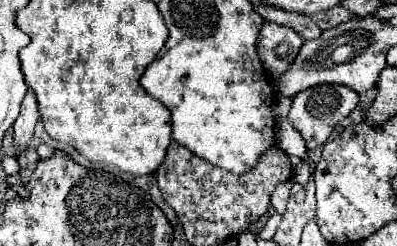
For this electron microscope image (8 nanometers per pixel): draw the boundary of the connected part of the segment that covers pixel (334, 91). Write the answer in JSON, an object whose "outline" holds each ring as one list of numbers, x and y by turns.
{"outline":[[319,84,319,86,313,86,309,90,299,92,293,98,293,104,291,104,291,110,287,114,287,120,303,136,307,150,315,150,317,146,321,146,321,144,327,142,327,138,333,132,335,124,351,114,351,110,357,106,357,100,359,100,357,92,351,90,351,88,347,88,347,86]]}

